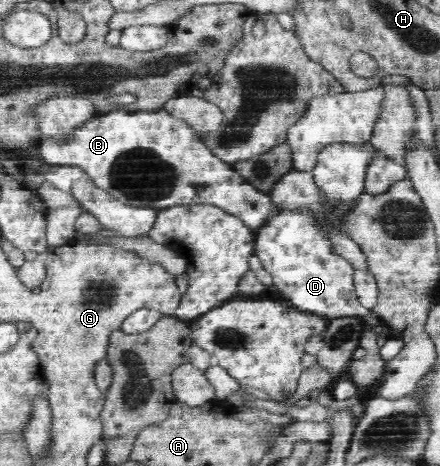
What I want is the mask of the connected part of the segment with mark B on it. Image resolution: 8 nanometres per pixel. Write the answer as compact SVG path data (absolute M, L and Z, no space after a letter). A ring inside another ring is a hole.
M164 107L96 115L77 137L61 142L45 138L39 151L44 164L82 168L97 187L133 207L147 206L160 211L173 205L207 203L225 209L255 232L283 210L289 210L275 204L271 193L246 182L231 164L224 163L204 145L193 125L175 118Z

